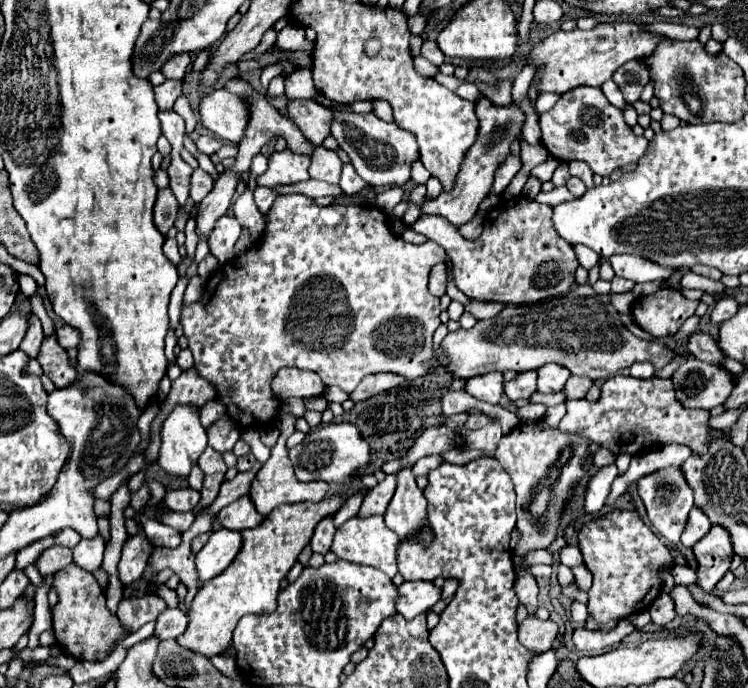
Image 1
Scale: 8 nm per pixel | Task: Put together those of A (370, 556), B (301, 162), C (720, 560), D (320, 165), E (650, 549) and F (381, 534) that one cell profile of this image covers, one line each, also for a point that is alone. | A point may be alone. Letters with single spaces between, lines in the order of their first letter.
A F
B
C
D
E

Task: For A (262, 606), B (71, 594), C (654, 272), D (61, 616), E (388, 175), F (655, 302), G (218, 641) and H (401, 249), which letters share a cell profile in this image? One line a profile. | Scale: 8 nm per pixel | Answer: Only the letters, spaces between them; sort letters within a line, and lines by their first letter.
A G
B D
C
E
F
H

